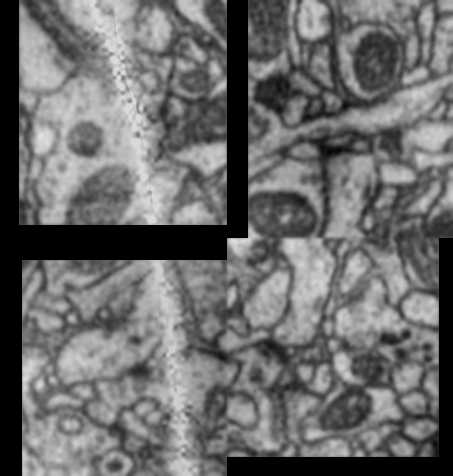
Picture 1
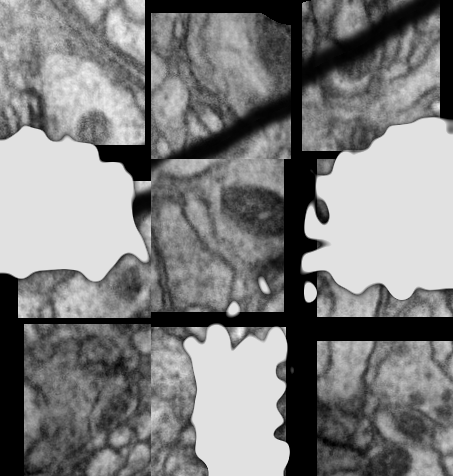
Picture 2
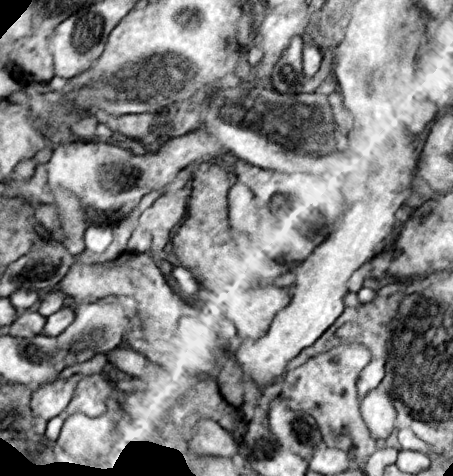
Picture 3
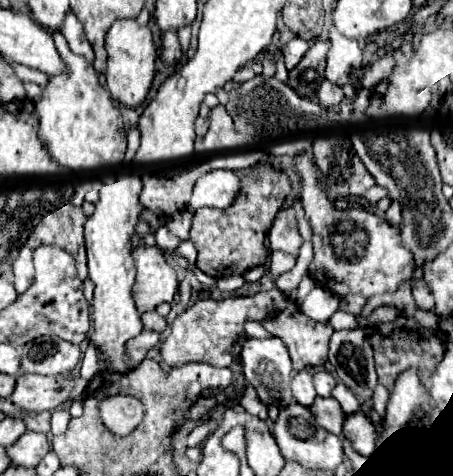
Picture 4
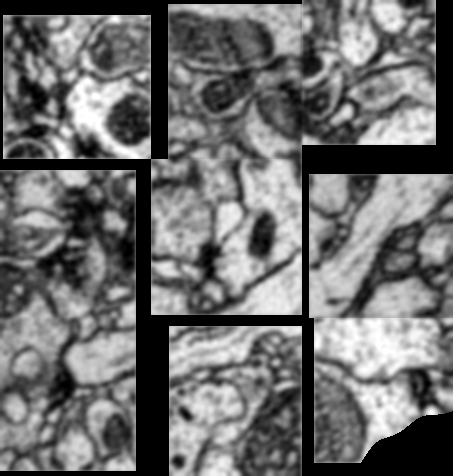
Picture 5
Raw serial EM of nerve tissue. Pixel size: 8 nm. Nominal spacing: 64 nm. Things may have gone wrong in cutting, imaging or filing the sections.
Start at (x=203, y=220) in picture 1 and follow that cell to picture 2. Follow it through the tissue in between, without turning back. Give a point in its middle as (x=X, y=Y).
(x=195, y=276)

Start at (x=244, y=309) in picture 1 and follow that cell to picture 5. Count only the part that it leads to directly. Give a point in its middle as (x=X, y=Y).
(x=155, y=305)

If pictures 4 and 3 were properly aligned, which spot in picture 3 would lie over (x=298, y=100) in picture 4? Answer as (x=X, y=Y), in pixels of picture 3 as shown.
(x=281, y=98)

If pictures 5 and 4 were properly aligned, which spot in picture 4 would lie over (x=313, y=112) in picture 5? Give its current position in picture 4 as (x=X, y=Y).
(x=304, y=83)

